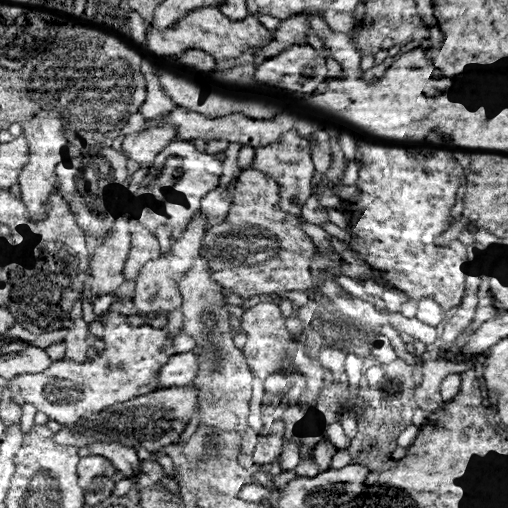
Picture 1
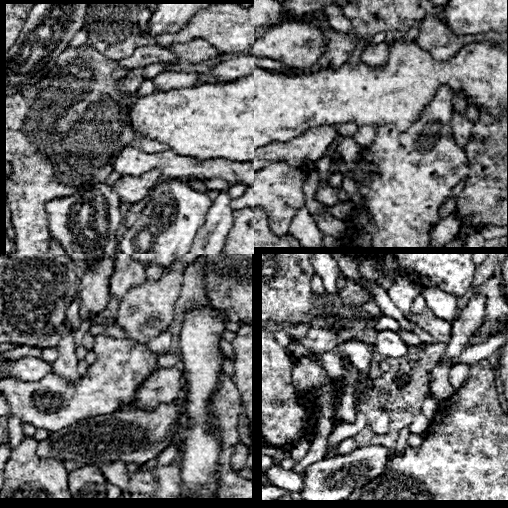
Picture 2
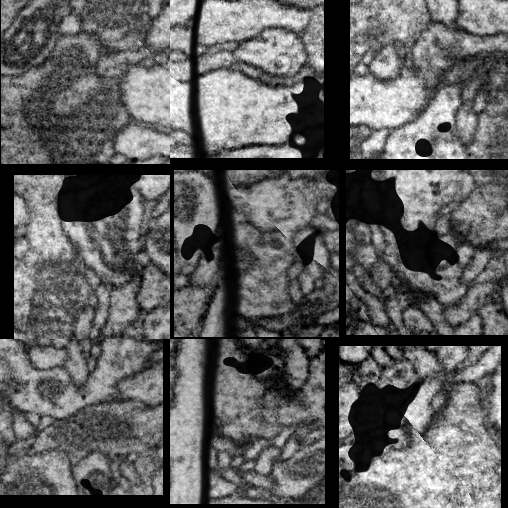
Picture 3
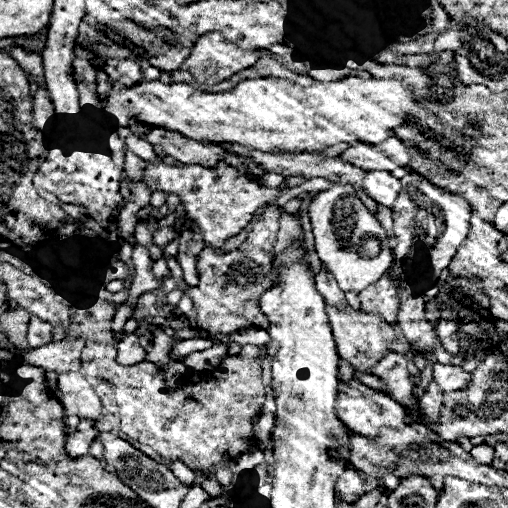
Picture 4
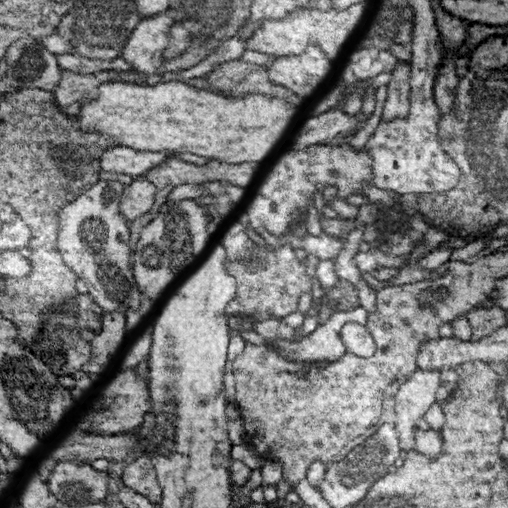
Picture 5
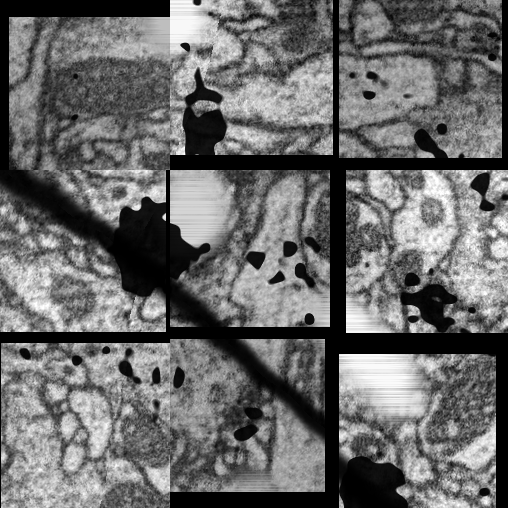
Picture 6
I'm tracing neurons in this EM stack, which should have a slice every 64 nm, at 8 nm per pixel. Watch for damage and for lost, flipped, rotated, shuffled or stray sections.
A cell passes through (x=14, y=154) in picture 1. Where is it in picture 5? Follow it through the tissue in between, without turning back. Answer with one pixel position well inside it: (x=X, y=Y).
(x=14, y=235)

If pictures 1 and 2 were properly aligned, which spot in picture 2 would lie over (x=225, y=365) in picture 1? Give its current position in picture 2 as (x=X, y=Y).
(x=211, y=382)

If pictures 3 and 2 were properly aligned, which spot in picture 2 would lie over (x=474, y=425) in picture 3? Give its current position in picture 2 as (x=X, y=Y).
(x=492, y=400)

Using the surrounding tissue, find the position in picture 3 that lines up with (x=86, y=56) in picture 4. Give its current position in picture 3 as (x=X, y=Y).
(x=424, y=53)

